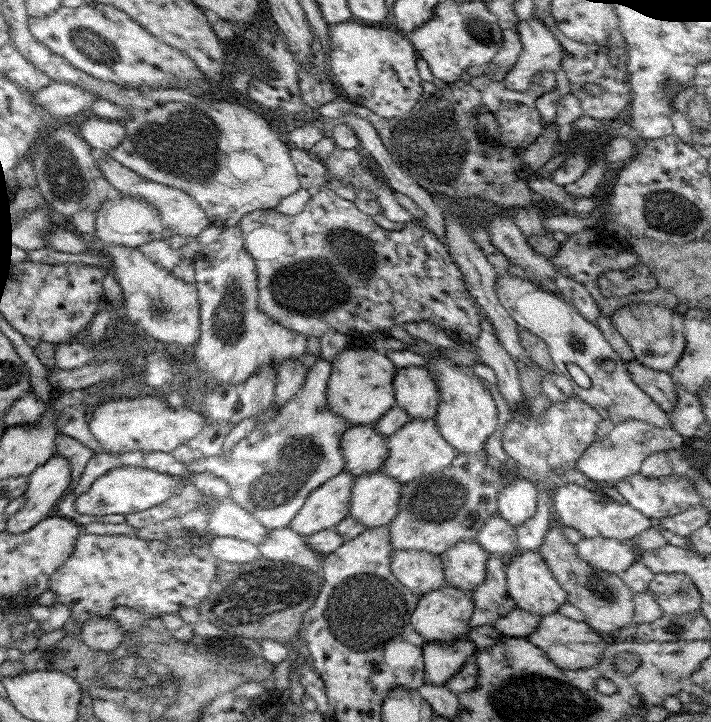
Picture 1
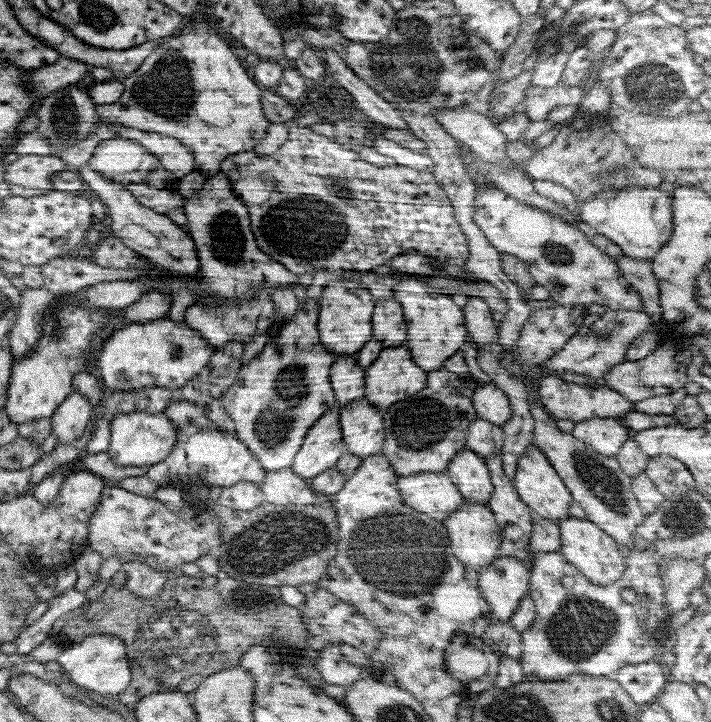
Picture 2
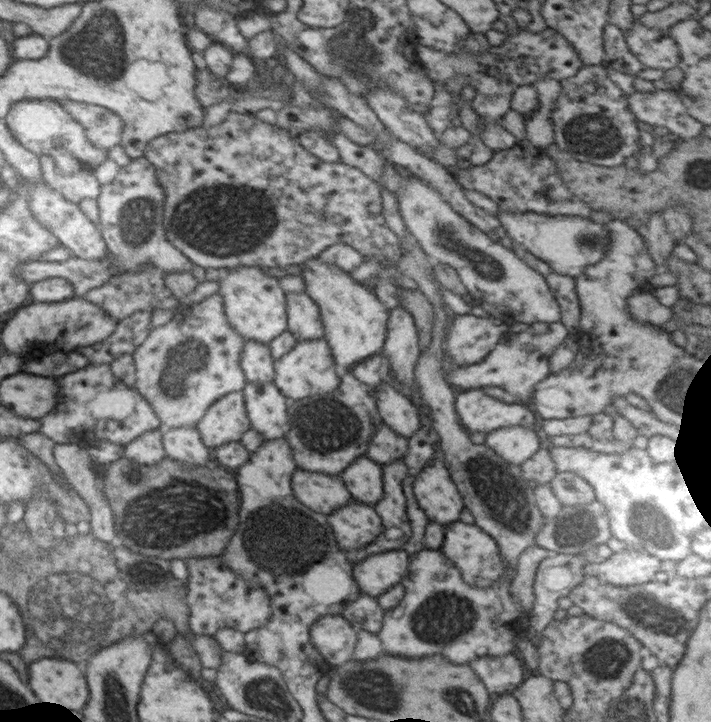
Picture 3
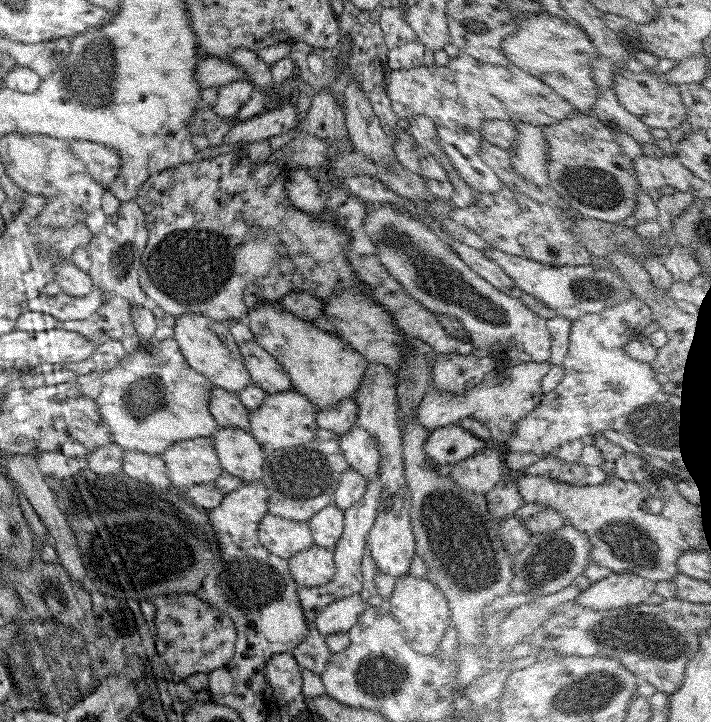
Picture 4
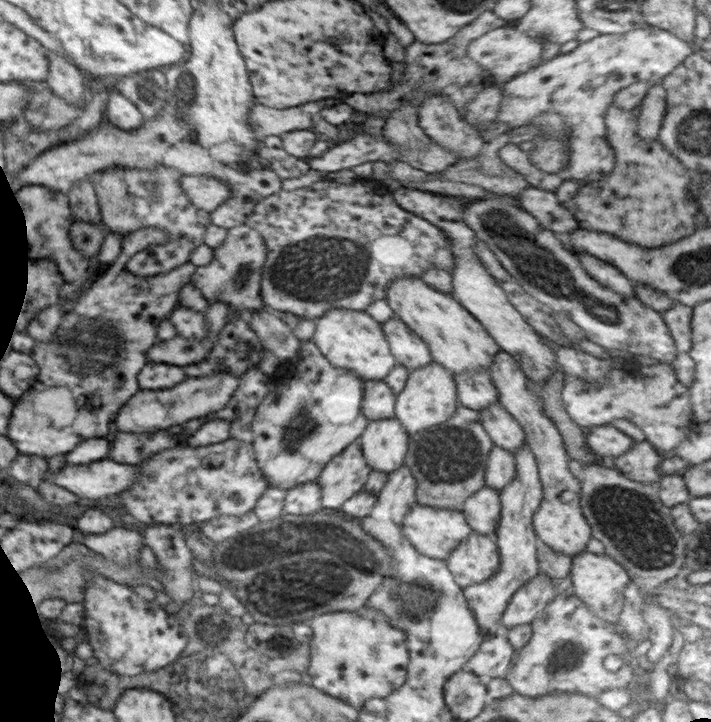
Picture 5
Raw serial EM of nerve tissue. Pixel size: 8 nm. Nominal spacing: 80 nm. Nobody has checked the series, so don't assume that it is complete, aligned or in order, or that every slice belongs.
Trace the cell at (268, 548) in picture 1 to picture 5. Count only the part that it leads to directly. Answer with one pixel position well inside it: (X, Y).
(304, 499)

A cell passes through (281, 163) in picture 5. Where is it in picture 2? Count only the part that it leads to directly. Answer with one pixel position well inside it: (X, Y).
(275, 110)

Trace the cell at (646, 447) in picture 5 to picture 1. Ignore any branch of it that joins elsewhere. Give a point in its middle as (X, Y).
(609, 556)

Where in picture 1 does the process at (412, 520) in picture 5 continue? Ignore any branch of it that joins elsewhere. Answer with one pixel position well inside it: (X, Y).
(420, 571)

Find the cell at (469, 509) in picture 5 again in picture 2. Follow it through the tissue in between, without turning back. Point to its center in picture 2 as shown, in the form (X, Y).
(468, 472)

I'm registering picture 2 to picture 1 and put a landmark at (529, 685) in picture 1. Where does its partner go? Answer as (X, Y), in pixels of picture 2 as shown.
(573, 609)

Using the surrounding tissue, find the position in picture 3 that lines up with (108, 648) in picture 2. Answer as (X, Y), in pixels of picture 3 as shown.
(3, 602)

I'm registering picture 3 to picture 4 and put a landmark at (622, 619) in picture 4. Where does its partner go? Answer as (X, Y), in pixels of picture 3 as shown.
(633, 592)

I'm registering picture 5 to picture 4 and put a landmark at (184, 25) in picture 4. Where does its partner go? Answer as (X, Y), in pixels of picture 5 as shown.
(242, 73)

